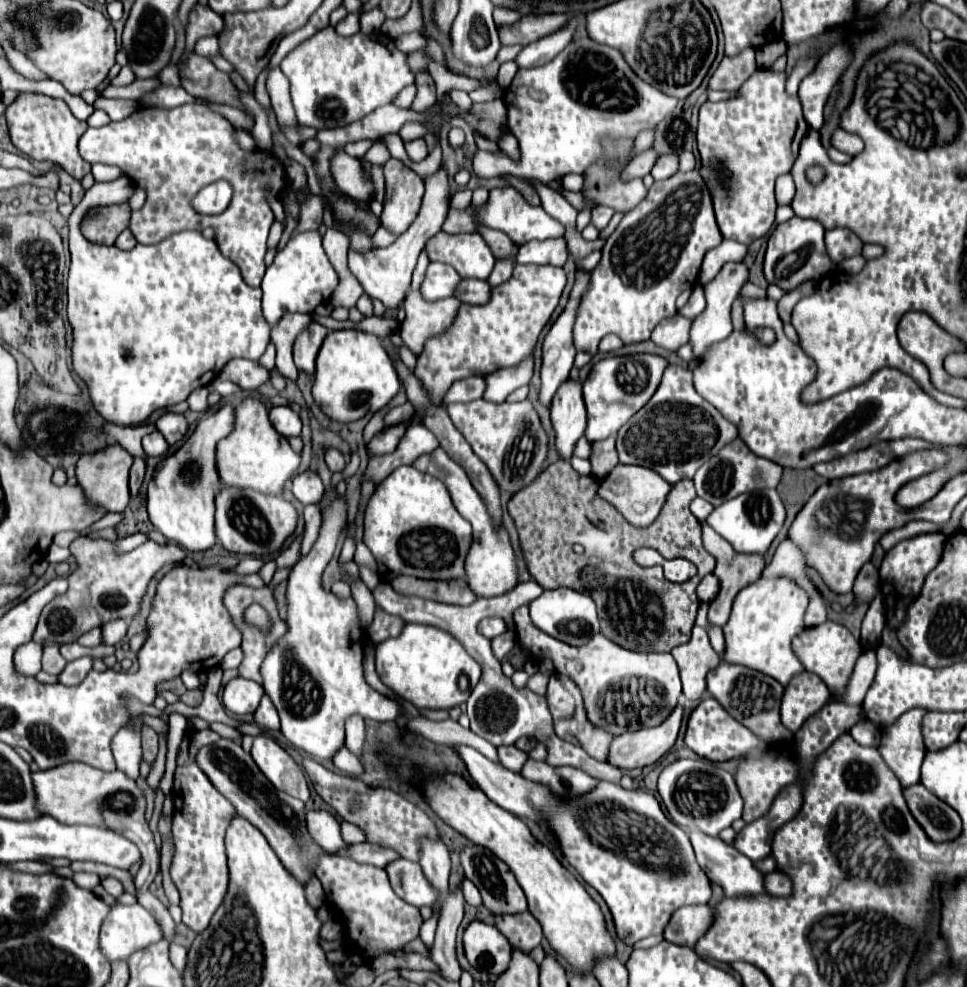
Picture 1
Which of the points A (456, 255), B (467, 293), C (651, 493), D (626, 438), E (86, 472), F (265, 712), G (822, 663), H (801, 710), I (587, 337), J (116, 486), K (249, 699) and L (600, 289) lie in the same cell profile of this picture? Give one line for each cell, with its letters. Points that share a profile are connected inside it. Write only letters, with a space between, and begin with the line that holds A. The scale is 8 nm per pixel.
A
B
C
D
E J
F
G
H
I L
K

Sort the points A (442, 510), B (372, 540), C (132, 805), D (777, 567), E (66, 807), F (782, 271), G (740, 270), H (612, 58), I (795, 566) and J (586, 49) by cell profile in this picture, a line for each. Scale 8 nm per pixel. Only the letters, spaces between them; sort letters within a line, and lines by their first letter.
A B
C E
D I
F
G
H J

